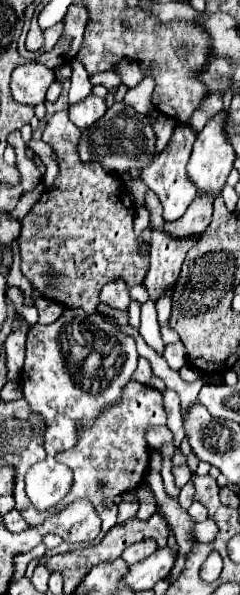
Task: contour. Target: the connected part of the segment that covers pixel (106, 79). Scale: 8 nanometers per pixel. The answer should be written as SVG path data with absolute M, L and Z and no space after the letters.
M114 71L103 72L100 74L97 73L90 77L90 81L93 85L103 85L107 90L111 90L114 88L114 91L109 91L114 95L118 91L119 86L122 84L120 77Z

